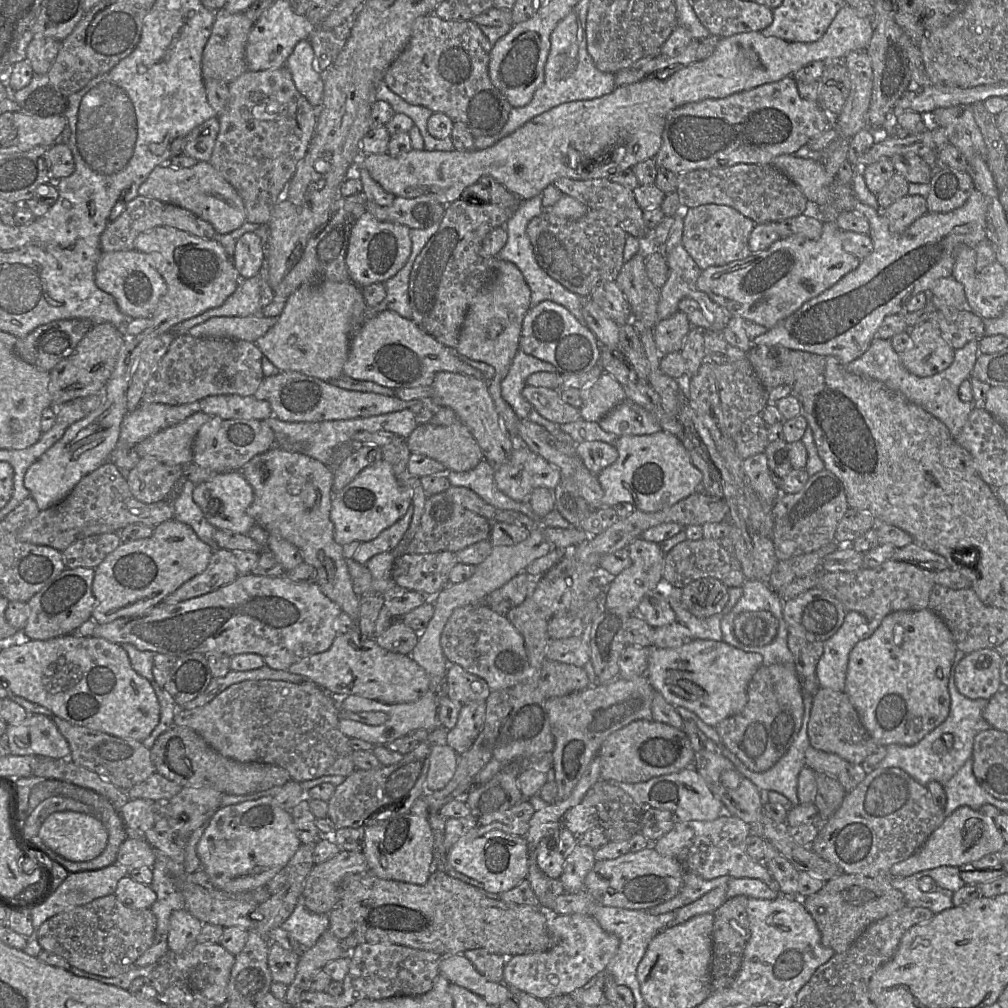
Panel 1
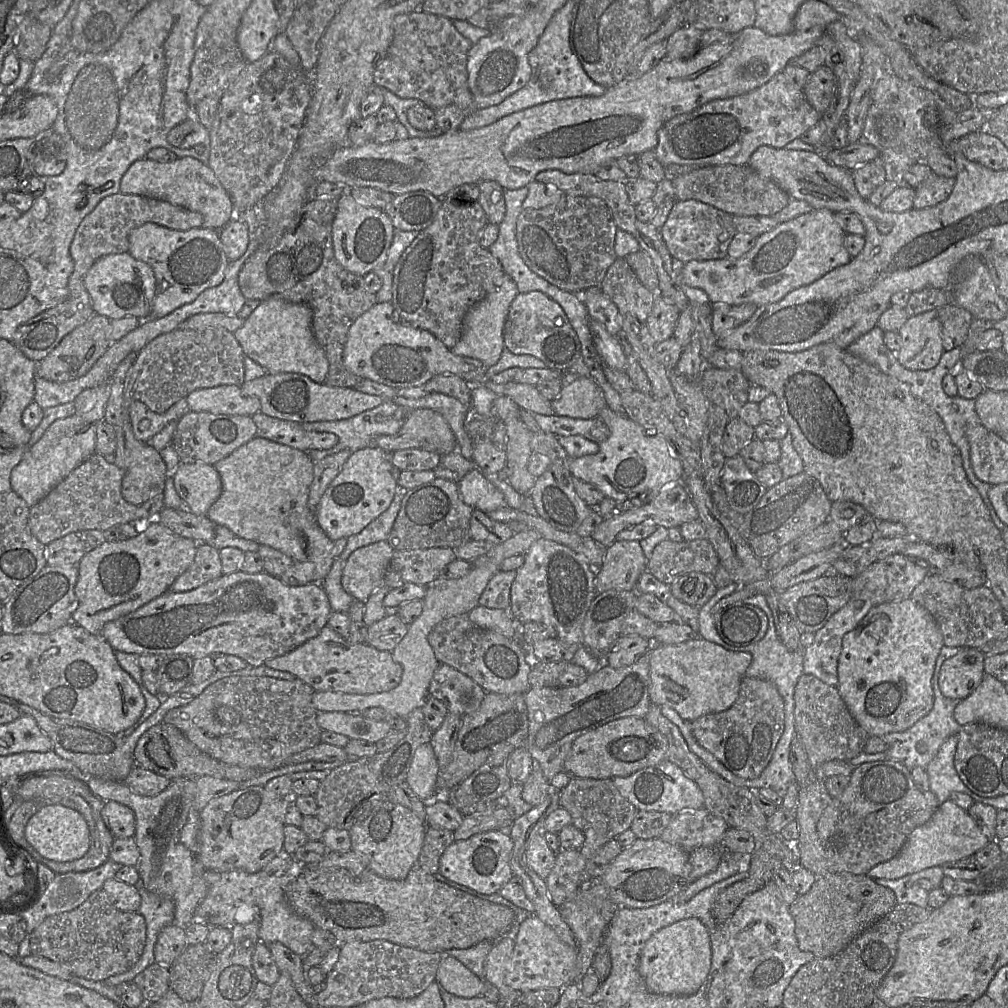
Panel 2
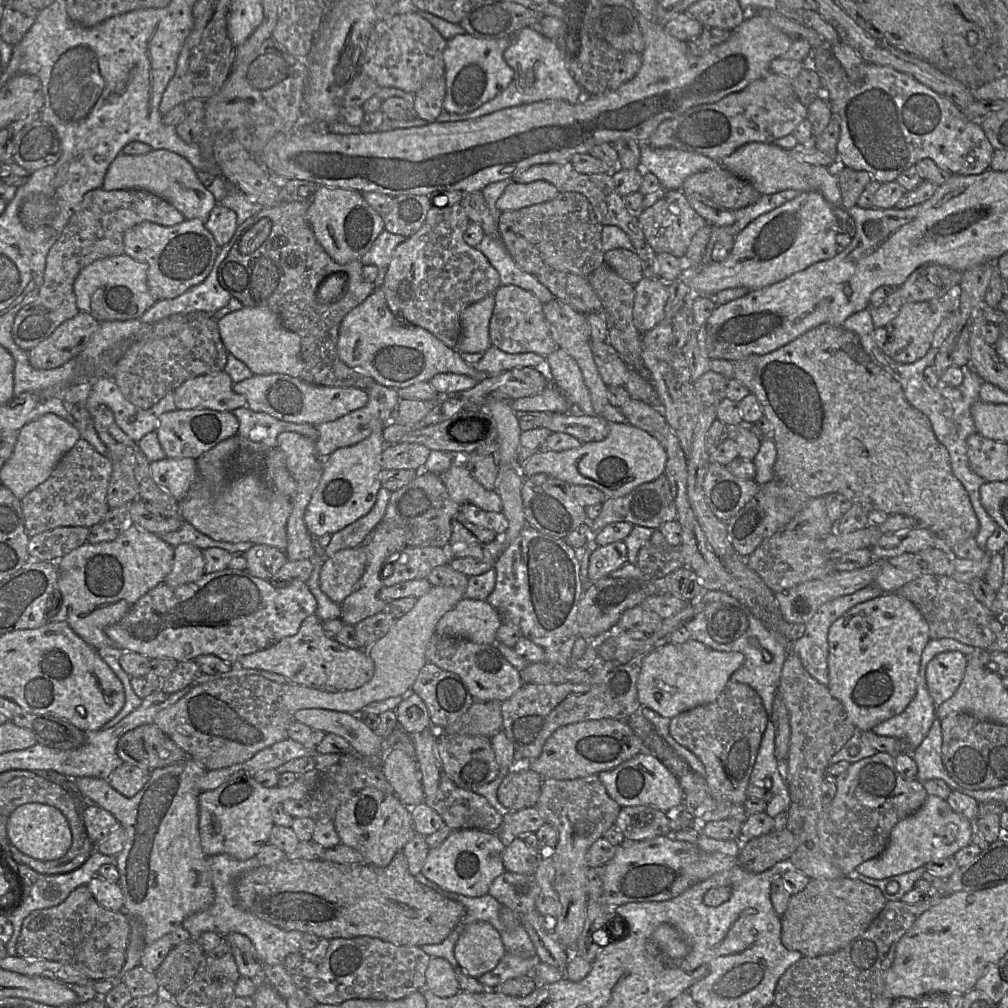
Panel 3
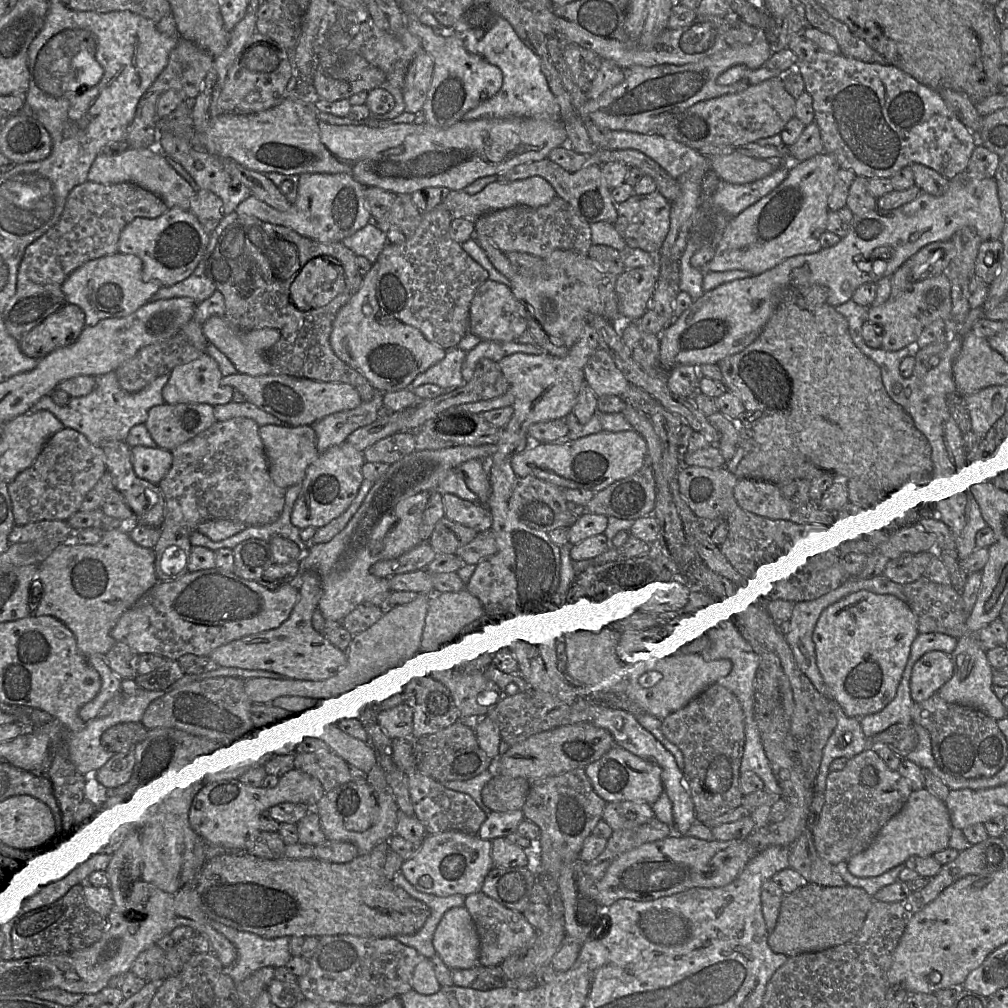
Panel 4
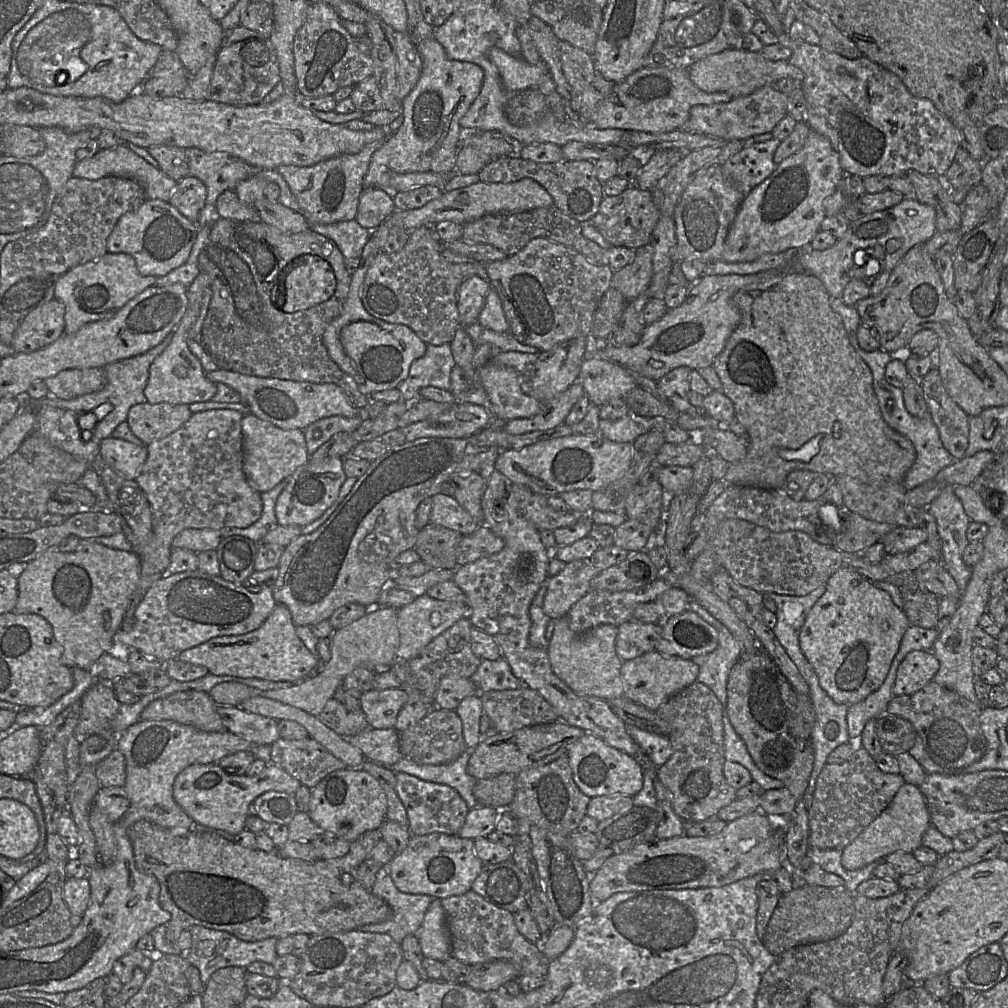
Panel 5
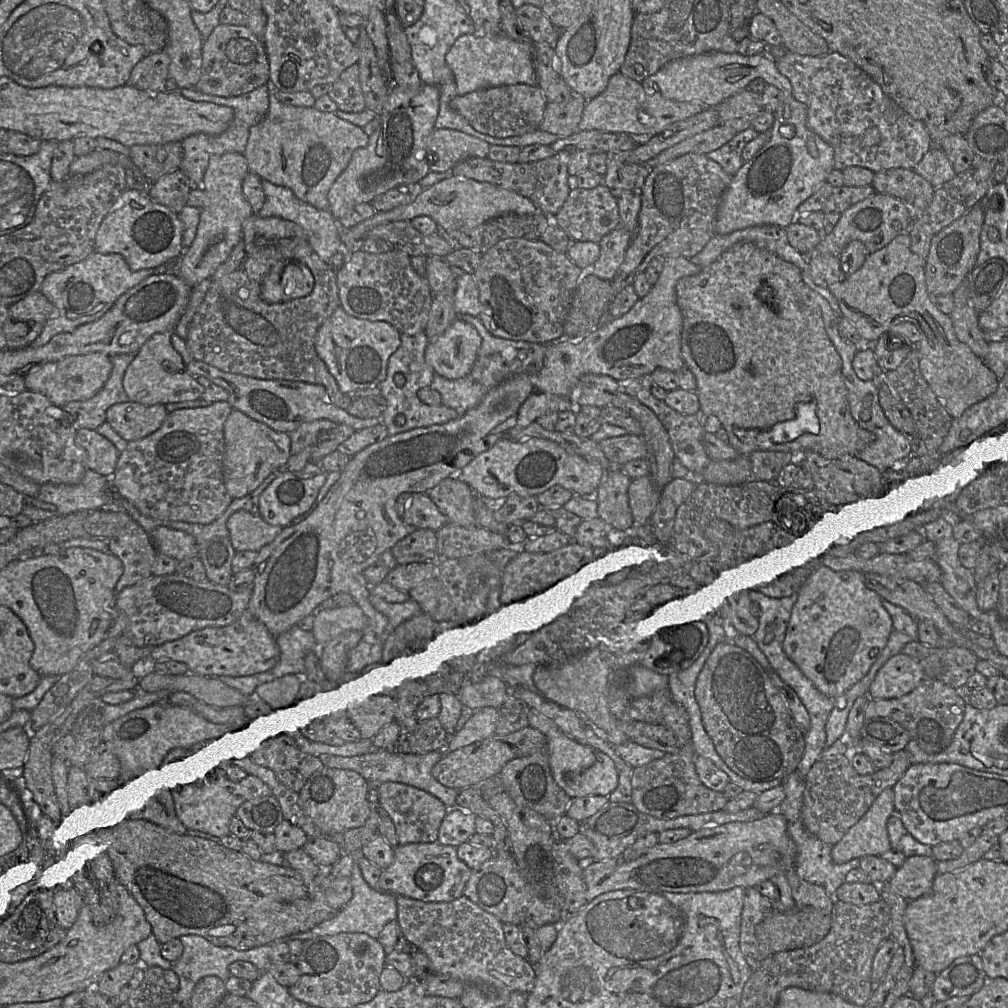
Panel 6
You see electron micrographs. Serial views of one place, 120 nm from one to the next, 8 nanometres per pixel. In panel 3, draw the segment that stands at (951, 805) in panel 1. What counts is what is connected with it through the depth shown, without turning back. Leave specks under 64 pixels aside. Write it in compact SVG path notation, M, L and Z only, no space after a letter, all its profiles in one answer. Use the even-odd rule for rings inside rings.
M936 719L925 739L910 754L918 767L917 780L924 782L931 779L941 779L952 790L963 793L963 787L949 775L943 764L942 738L940 720Z

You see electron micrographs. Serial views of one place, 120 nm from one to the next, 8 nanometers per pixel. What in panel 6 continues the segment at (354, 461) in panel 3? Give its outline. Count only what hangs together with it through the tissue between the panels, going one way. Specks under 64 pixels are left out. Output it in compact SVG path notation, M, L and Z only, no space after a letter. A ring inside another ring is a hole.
M320 462L307 464L299 472L284 472L276 477L259 497L259 514L269 524L281 527L297 524L311 512L319 490L327 480L327 472Z

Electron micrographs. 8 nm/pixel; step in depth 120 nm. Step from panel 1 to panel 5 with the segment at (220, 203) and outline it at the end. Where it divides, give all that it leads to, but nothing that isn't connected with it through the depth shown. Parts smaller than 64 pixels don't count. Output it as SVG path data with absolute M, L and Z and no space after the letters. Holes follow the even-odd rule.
M126 145L101 149L92 157L77 161L73 170L73 177L78 178L96 180L106 176L131 178L143 187L148 198L160 199L166 202L170 199L177 184L177 181L166 176L158 167L151 165Z

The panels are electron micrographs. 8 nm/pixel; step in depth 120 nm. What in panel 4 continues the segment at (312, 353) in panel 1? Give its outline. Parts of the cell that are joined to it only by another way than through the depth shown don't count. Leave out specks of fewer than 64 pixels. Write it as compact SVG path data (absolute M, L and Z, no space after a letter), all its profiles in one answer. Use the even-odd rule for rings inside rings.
M219 315L212 316L205 321L202 330L209 344L220 350L233 363L239 374L249 376L273 374L266 354L280 339L278 330L272 328L241 330L233 326L225 317Z

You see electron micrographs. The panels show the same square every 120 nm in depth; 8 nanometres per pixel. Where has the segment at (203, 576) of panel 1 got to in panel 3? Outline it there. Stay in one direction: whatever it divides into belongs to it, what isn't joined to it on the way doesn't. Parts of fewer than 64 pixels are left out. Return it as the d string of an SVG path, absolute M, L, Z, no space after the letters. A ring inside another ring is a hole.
M191 544L174 547L174 561L170 574L163 583L179 586L199 580L205 573L202 550Z

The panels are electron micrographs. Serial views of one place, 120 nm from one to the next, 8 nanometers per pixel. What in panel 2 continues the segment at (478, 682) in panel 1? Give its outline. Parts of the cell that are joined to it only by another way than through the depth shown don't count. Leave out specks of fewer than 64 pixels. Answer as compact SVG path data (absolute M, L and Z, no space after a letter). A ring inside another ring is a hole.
M439 664L428 689L428 694L441 701L448 713L462 717L478 709L485 693L470 677L446 664Z

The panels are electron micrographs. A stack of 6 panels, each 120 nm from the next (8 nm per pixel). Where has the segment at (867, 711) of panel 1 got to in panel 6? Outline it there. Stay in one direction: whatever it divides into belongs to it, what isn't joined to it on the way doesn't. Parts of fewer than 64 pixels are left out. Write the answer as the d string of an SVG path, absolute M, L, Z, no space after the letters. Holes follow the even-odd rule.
M816 560L797 592L798 598L787 625L783 650L819 691L830 697L841 696L867 675L886 646L893 631L891 616L881 604L881 597L864 584L863 573L857 570L835 571Z

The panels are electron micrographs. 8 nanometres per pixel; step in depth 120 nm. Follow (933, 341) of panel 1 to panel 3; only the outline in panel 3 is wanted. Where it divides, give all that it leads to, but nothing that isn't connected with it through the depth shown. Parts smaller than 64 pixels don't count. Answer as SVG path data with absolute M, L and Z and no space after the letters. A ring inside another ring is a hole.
M954 286L946 295L923 302L905 302L897 316L891 320L885 329L888 341L884 352L893 360L903 364L914 363L923 358L932 347L935 330L940 323L959 307L959 286Z

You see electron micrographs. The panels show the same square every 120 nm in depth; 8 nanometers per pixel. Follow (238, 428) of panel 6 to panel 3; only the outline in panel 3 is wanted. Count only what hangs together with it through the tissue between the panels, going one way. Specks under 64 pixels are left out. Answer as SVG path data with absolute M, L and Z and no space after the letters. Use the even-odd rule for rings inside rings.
M282 432L277 437L277 448L284 453L288 472L296 482L321 466L322 459L317 455L316 442L301 434Z

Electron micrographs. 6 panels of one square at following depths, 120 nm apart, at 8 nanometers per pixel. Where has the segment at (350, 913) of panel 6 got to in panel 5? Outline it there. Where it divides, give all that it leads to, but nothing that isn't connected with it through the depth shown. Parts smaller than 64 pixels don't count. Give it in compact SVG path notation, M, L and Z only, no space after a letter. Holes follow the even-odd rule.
M386 866L377 873L376 881L370 891L388 903L392 915L383 922L361 926L359 930L386 934L399 944L408 935L416 936L429 906L435 900L439 900L429 895L399 891Z

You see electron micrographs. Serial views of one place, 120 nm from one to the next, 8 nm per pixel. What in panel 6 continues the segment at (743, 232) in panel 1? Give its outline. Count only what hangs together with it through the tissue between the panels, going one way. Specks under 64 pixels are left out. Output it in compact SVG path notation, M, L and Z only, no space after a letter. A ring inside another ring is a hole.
M604 184L593 189L574 186L563 206L551 217L552 221L567 234L571 243L599 243L605 235L621 227L617 200Z

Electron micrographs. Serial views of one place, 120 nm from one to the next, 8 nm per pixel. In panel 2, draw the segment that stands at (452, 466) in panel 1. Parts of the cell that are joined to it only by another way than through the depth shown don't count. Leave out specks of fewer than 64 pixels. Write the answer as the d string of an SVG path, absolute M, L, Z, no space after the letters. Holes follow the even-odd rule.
M413 409L403 420L398 433L401 436L423 440L427 444L424 450L441 455L458 450L453 431L445 418L431 409Z

